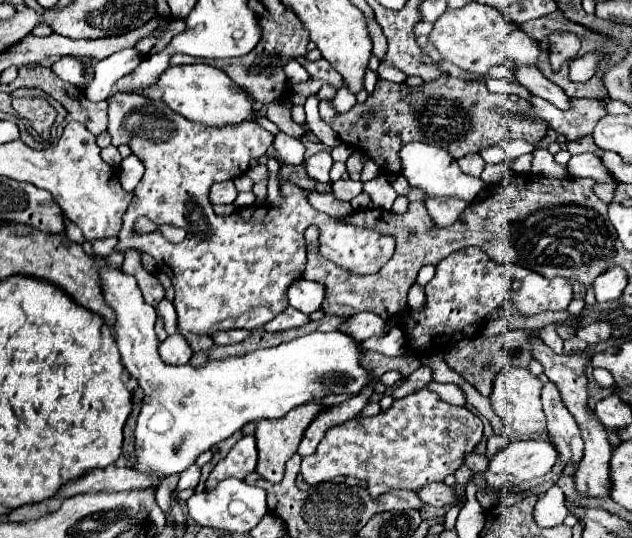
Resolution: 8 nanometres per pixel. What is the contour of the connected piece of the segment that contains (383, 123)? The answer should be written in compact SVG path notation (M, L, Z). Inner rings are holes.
M443 75L441 79L425 83L417 89L411 89L405 83L397 85L379 79L375 93L365 103L357 103L349 113L339 115L329 101L323 101L319 103L319 115L343 143L365 151L381 171L397 175L401 169L401 165L397 165L397 149L409 141L429 141L433 145L441 145L451 151L455 159L461 159L467 153L479 153L483 147L497 145L509 137L537 145L547 135L545 121L515 121L515 125L513 121L505 121L495 111L501 105L525 109L525 101L519 97L491 93L485 83L479 81L463 81ZM365 111L373 111L375 117L365 119Z

